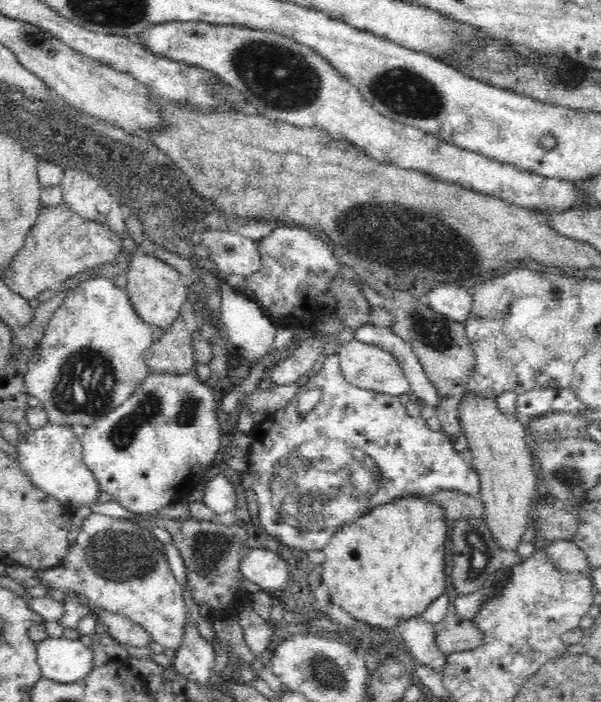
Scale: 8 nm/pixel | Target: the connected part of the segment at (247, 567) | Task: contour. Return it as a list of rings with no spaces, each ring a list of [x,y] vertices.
[[[250,549],[240,560],[240,570],[249,583],[258,589],[275,591],[285,588],[288,571],[286,562],[276,556],[276,552]]]

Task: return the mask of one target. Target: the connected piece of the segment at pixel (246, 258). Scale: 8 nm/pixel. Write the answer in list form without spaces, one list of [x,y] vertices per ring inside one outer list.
[[[208,228],[202,234],[201,244],[220,276],[235,274],[244,278],[262,271],[257,242],[236,234],[233,228]]]

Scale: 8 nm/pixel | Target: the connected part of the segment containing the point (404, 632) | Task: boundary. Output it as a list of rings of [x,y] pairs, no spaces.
[[[421,615],[405,619],[394,627],[408,647],[408,652],[418,661],[434,666],[441,672],[446,654],[435,648],[435,624],[429,623]]]

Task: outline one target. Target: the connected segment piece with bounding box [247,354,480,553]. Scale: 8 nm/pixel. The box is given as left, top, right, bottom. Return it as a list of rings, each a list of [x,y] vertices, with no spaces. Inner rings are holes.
[[[337,354],[325,356],[321,359],[316,370],[316,376],[302,385],[298,394],[284,406],[275,410],[273,414],[268,414],[256,425],[251,428],[248,433],[250,437],[250,446],[248,447],[247,465],[248,473],[252,477],[251,489],[256,494],[256,502],[258,502],[258,524],[262,530],[266,530],[272,538],[276,538],[280,544],[284,546],[292,546],[292,548],[300,548],[306,550],[323,550],[328,539],[335,531],[344,527],[347,523],[356,522],[364,511],[372,511],[374,507],[382,507],[385,504],[394,503],[400,500],[402,496],[422,496],[431,497],[437,491],[456,490],[462,494],[476,497],[480,492],[480,482],[478,471],[473,467],[472,461],[467,460],[466,456],[452,448],[451,442],[446,435],[442,435],[440,431],[432,431],[424,423],[422,417],[409,416],[404,410],[404,405],[399,401],[398,396],[376,392],[374,390],[366,390],[358,388],[357,385],[350,384],[341,374],[340,362]],[[310,390],[319,392],[318,404],[312,410],[302,414],[298,407],[300,396]]]

